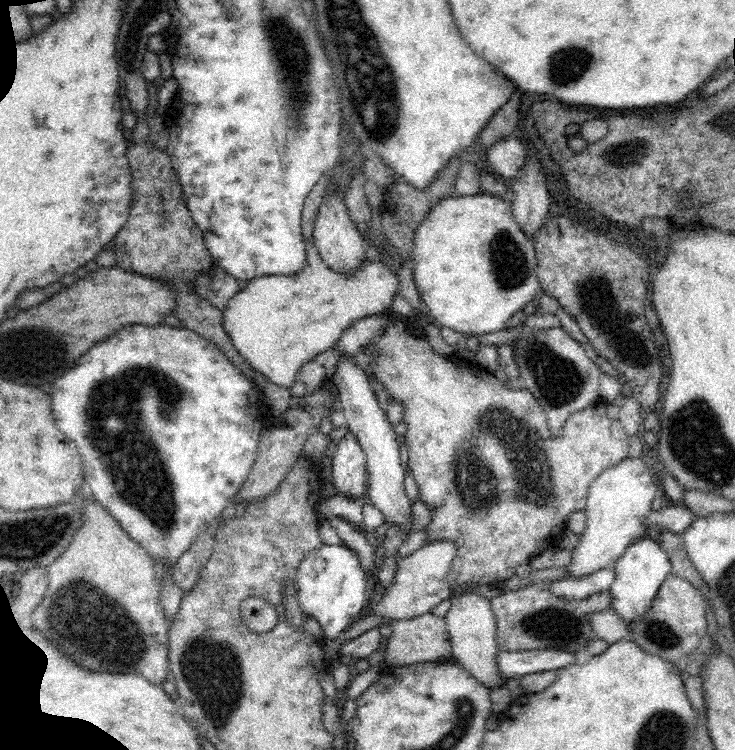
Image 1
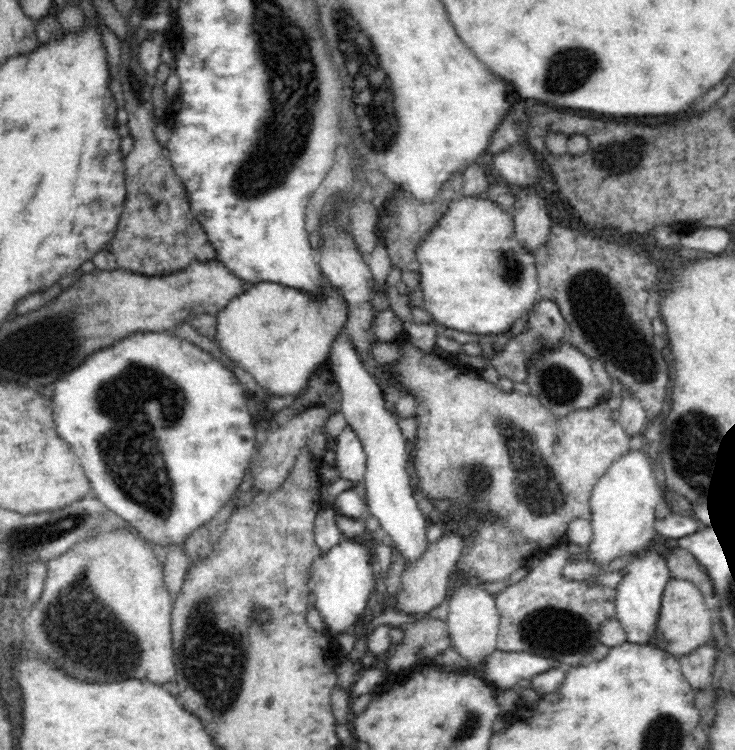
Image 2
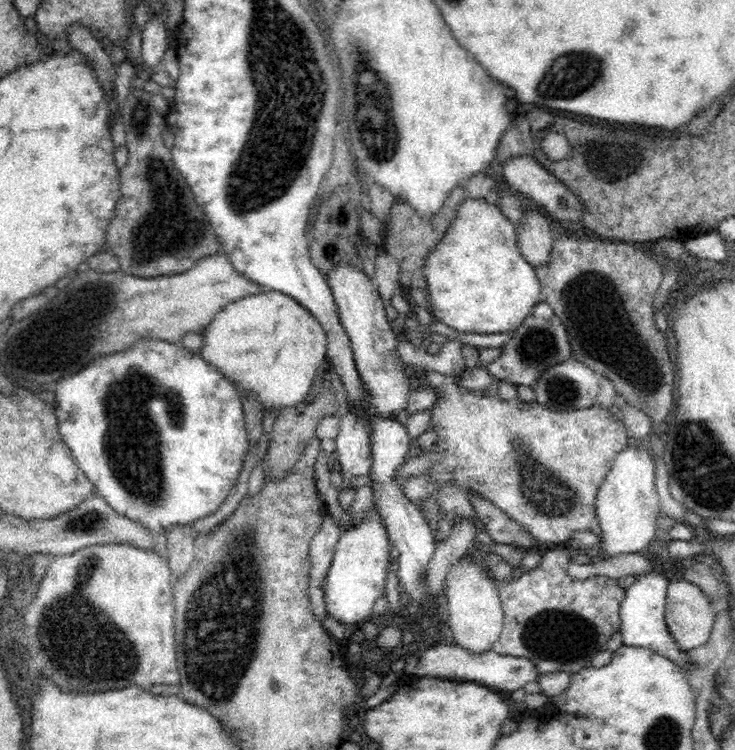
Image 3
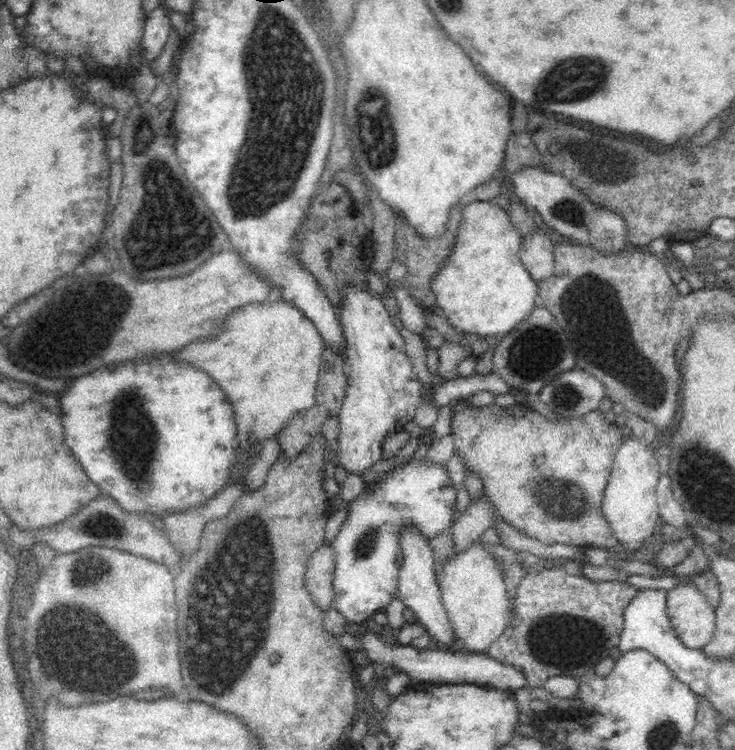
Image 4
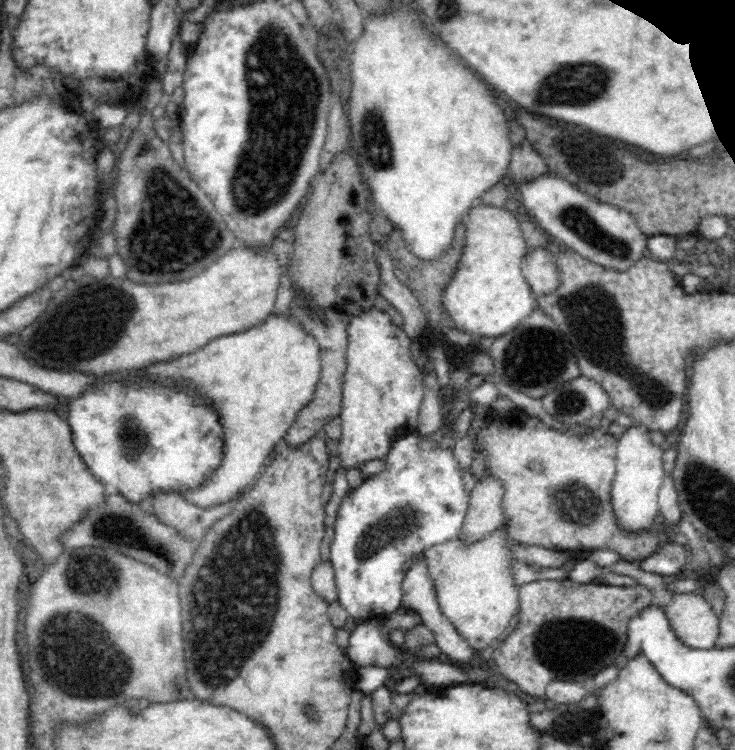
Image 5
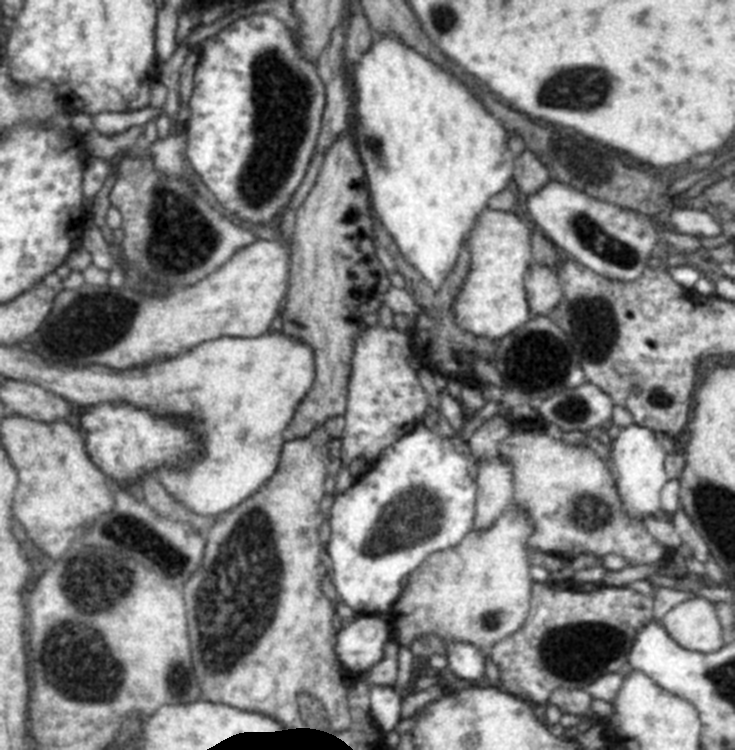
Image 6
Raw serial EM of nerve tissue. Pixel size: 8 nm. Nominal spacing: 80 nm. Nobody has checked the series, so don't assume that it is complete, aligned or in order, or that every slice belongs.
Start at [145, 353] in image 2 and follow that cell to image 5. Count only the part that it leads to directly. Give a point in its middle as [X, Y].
[140, 439]

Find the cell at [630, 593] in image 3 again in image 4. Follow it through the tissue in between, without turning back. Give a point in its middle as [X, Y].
[729, 686]

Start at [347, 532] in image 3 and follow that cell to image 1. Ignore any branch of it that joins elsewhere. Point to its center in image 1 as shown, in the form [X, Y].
[332, 583]

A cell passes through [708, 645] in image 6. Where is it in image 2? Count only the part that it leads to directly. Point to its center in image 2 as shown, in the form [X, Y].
[684, 625]

